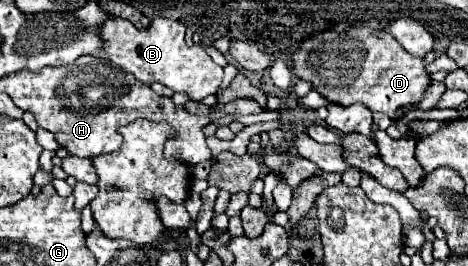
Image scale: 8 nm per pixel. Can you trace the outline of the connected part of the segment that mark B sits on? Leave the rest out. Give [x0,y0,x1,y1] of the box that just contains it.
[98,18,224,100]

